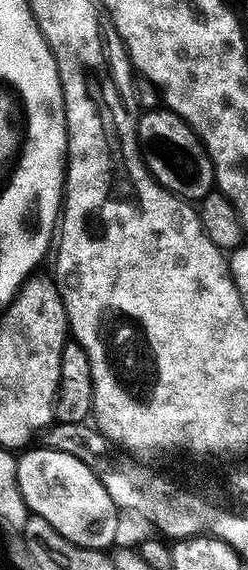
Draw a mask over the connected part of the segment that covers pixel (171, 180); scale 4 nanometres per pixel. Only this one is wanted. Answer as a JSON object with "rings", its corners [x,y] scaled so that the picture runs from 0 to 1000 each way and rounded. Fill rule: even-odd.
{"rings":[[[593,191],[556,204],[552,253],[569,256],[569,277],[605,307],[706,344],[794,356],[839,339],[863,337],[859,281],[847,279],[827,253],[794,242],[794,232],[685,191]]]}

